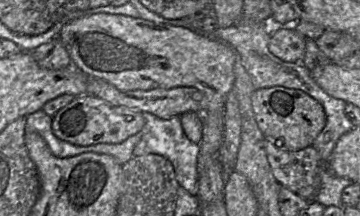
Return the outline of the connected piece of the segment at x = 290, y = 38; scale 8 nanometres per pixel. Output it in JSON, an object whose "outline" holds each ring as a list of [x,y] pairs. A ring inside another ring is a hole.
{"outline":[[[295,24],[276,28],[270,37],[268,47],[273,55],[285,62],[301,63],[305,55],[307,39],[294,27]]]}

